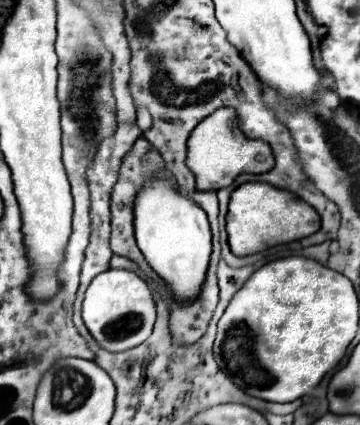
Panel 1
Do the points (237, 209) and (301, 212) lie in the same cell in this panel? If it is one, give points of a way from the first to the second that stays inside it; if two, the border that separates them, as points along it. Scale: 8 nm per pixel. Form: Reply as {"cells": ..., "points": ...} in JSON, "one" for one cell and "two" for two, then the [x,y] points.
{"cells":"one","points":[[239,214]]}

